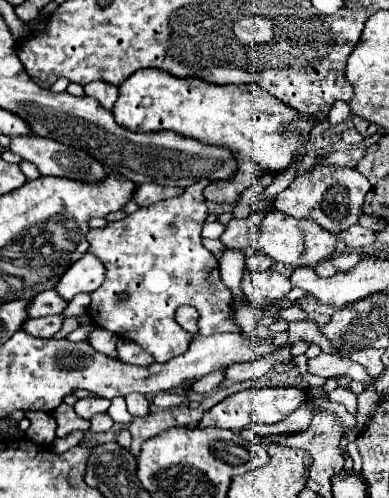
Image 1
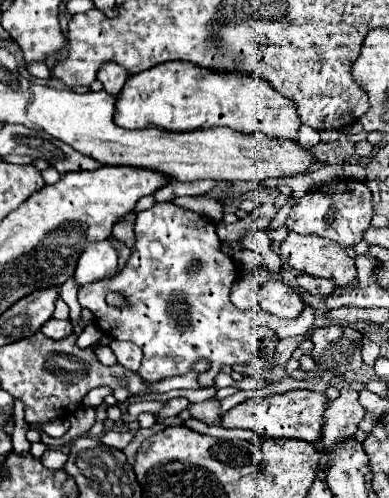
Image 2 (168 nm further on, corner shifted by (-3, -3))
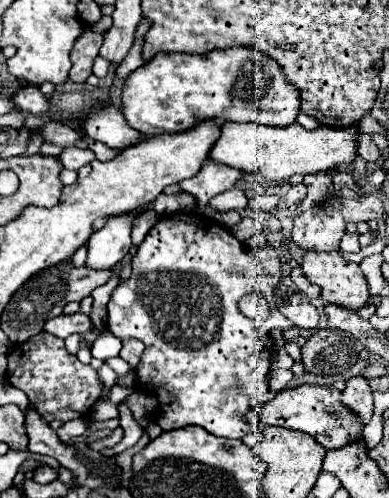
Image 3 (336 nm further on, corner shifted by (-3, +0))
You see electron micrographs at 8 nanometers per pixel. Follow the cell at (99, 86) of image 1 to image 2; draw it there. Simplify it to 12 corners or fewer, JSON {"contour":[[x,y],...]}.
{"contour":[[104,64],[98,72],[110,96],[120,94],[128,72],[122,66]]}

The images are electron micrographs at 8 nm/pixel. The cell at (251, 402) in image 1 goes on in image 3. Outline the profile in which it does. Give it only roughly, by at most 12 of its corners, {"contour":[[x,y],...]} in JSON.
{"contour":[[336,387],[276,393],[248,419],[308,433],[326,449],[362,437]]}

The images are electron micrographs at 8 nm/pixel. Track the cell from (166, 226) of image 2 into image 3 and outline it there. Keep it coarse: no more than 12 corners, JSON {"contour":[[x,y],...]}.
{"contour":[[168,215],[108,329],[146,345],[164,431],[226,439],[268,401],[270,245]]}

